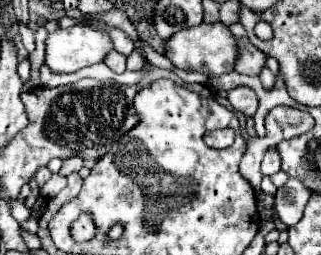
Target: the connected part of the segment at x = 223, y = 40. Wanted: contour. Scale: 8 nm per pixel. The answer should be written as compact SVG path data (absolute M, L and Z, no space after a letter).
M202 23L202 25L196 25L194 29L182 29L182 31L174 33L174 37L170 37L166 41L164 55L178 69L200 71L200 73L206 73L208 77L218 77L218 75L230 73L234 69L236 41L234 41L234 35L230 33L230 29L226 25L220 25L220 23Z

